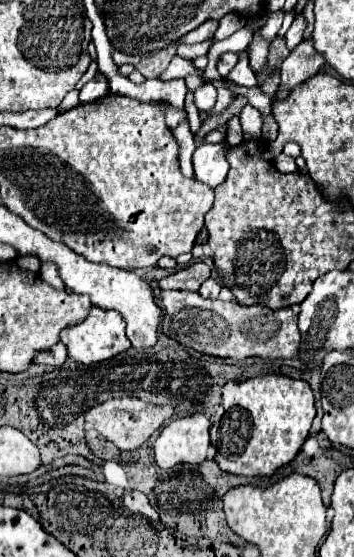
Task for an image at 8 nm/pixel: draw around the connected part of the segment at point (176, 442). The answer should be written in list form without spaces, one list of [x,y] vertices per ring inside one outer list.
[[[194,413],[168,423],[154,443],[156,465],[172,469],[178,463],[200,465],[208,457],[210,421],[204,413]]]

